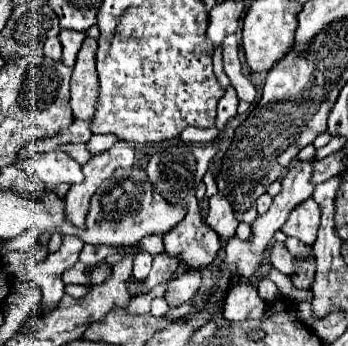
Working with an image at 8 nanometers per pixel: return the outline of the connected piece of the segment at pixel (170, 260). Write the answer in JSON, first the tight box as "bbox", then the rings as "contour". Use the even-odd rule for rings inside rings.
{"bbox":[146,253,180,291],"contour":[[[158,253],[158,255],[154,257],[150,275],[146,277],[146,291],[150,291],[152,287],[156,287],[156,285],[162,283],[162,281],[168,281],[170,275],[176,271],[178,263],[180,263],[178,257],[172,257],[172,255],[168,255],[168,253]]]}

